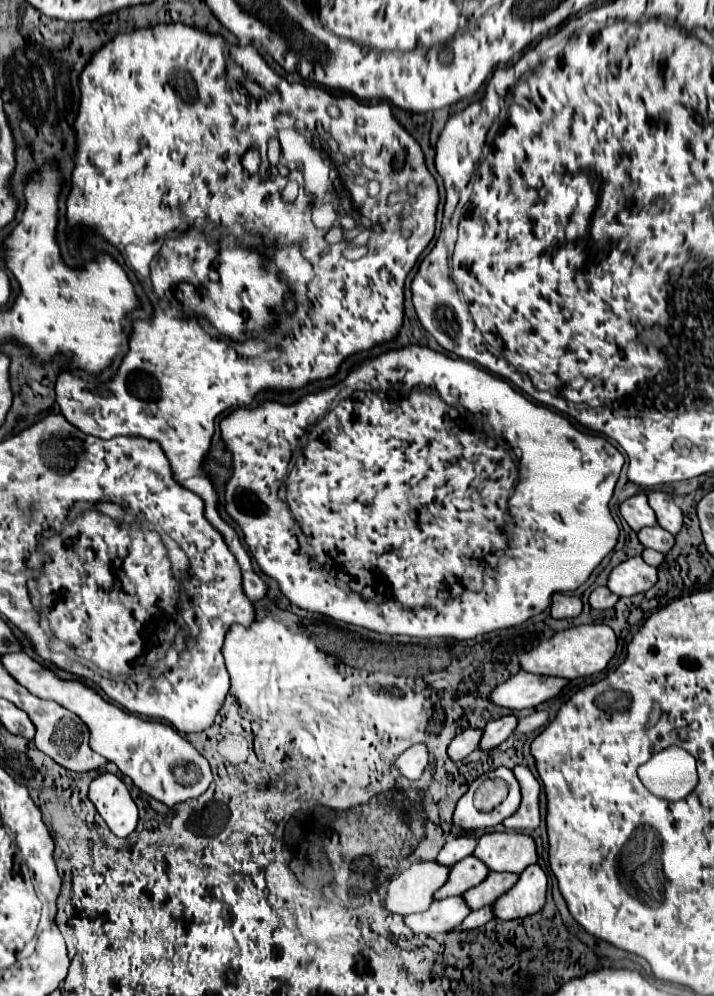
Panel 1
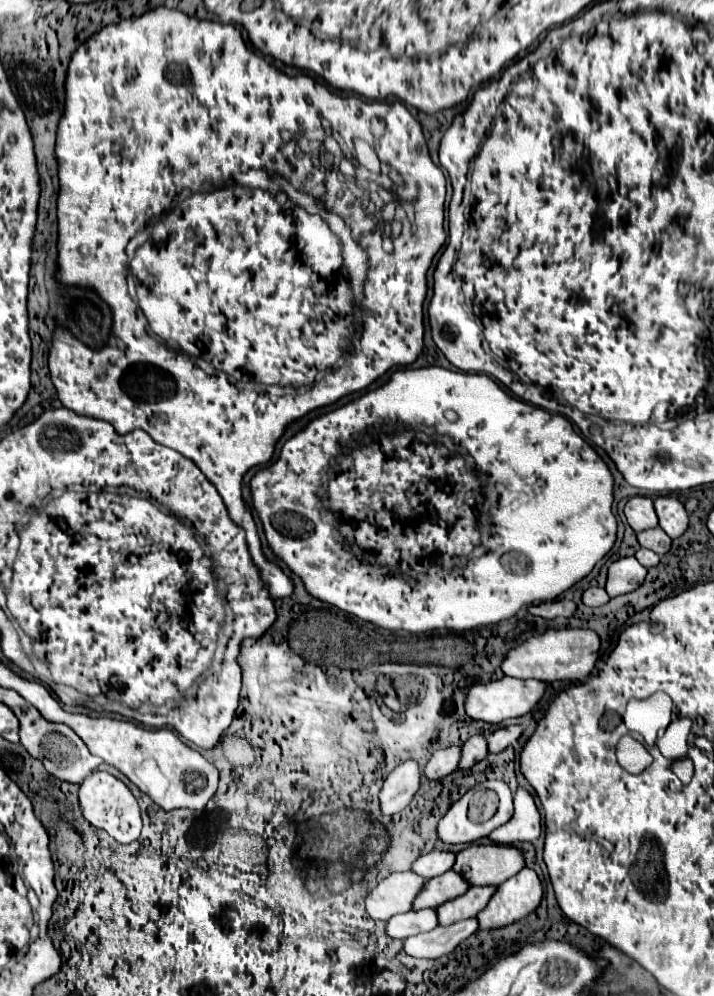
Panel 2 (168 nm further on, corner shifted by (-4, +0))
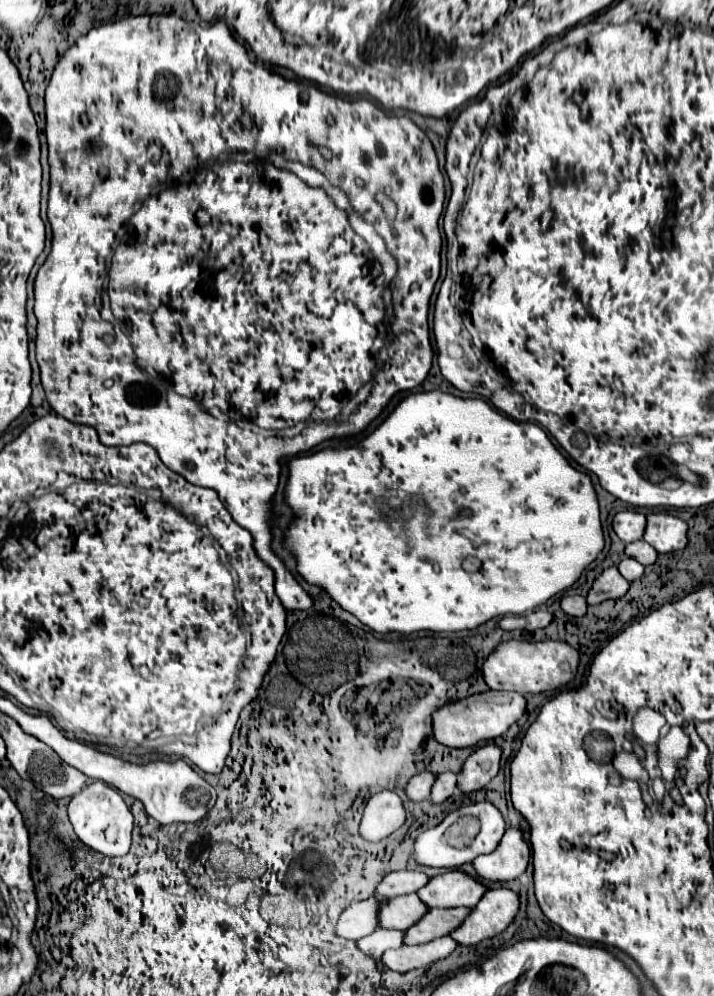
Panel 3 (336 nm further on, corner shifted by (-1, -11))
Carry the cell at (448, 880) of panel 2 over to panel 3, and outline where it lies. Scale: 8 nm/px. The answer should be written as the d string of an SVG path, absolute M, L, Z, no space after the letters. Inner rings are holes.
M404 894L404 896L394 896L388 898L380 904L378 908L378 918L380 918L380 928L388 930L408 930L420 916L426 912L424 904L416 894Z

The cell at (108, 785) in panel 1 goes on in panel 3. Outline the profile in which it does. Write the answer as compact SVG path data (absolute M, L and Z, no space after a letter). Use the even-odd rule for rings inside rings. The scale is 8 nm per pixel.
M92 782L84 786L68 804L68 818L74 826L74 832L82 844L104 854L104 856L124 856L130 850L134 818L122 796L106 786L104 782Z

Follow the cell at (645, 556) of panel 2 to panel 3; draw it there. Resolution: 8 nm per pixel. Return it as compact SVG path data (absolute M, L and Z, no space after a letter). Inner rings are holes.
M624 558L620 564L618 564L618 570L620 570L620 574L622 576L626 576L626 580L638 580L640 576L642 576L642 572L644 572L644 566L640 566L636 560L632 560L632 558Z

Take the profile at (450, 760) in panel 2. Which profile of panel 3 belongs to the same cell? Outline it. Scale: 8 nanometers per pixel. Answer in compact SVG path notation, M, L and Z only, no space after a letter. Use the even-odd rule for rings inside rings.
M420 772L414 778L410 778L410 782L406 784L406 794L412 802L420 802L420 800L428 800L430 798L430 788L434 782L434 774L430 772Z

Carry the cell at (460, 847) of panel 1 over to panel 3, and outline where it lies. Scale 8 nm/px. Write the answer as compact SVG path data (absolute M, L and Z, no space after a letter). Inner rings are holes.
M400 870L400 872L390 872L386 874L378 888L376 888L376 896L382 898L392 898L392 896L400 896L400 894L412 894L416 890L420 890L430 878L422 872L414 872L414 870Z

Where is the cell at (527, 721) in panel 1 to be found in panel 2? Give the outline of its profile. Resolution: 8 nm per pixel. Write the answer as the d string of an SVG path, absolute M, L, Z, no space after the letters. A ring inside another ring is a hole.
M505 725L505 727L499 727L487 739L489 741L489 751L491 753L499 753L507 745L515 743L521 735L523 735L523 727L521 725Z

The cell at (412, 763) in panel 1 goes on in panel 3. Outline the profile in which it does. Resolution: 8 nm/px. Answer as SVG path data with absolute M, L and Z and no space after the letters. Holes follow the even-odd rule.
M382 790L374 794L366 808L360 822L360 836L368 842L380 842L388 838L392 832L396 832L406 820L406 812L402 806L402 800L390 792Z

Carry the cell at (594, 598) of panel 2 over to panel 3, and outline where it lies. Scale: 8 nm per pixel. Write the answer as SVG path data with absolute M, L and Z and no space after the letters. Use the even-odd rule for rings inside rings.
M564 596L560 600L560 608L570 616L584 616L586 614L586 598L584 596Z

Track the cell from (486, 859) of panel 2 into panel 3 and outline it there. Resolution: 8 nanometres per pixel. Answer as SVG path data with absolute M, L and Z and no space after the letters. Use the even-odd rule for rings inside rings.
M450 870L430 878L430 882L416 894L426 908L474 908L482 898L484 890L486 886L470 874Z

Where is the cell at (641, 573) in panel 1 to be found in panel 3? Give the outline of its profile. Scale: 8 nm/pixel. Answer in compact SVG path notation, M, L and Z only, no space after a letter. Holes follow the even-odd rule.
M610 566L594 580L592 588L588 590L586 602L588 604L600 604L608 598L620 598L626 594L628 588L630 588L630 582L618 572L616 566Z

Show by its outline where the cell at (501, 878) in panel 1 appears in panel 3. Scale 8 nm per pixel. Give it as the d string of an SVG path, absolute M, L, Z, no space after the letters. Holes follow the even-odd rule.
M434 908L428 910L412 928L404 934L404 944L424 944L434 938L446 936L452 928L458 928L468 916L468 908Z

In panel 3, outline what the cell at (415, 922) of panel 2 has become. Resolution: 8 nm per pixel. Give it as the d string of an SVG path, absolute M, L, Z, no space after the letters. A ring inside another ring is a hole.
M376 930L376 932L356 940L356 948L370 958L380 958L384 954L384 950L400 948L402 938L404 938L404 932L400 932L400 930Z

